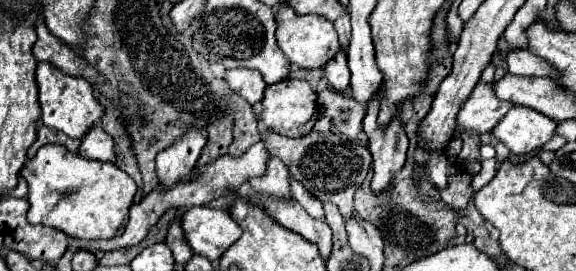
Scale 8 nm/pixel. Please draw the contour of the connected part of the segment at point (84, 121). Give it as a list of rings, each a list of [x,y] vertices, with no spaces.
[[[38,62],[36,82],[38,82],[38,102],[42,108],[40,118],[42,118],[44,126],[62,130],[70,138],[82,138],[84,132],[88,132],[92,128],[92,124],[100,120],[102,106],[94,98],[94,90],[92,90],[90,82],[72,78],[48,62]]]

